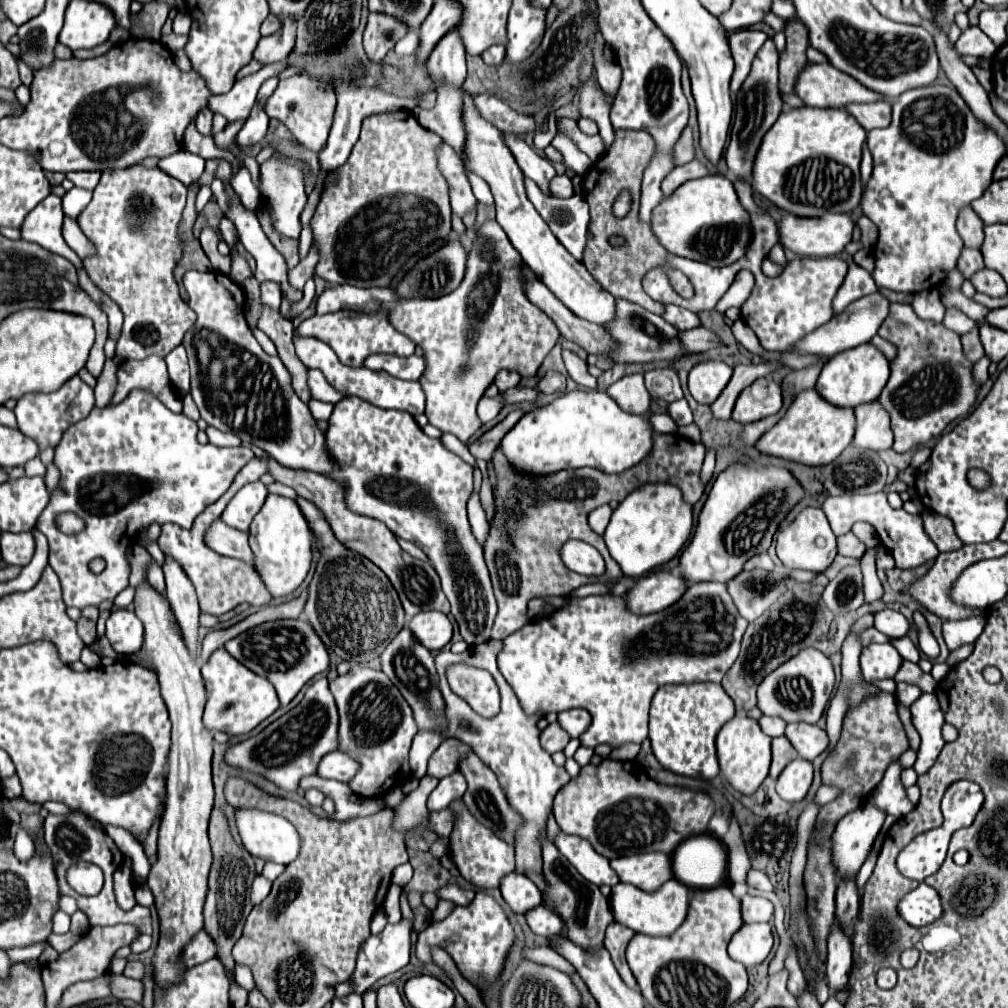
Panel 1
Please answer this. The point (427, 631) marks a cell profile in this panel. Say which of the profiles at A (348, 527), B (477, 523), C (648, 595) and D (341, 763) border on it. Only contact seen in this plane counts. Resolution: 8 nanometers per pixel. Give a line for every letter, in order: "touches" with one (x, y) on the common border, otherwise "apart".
A: touches (425, 610)
B: apart
C: apart
D: apart

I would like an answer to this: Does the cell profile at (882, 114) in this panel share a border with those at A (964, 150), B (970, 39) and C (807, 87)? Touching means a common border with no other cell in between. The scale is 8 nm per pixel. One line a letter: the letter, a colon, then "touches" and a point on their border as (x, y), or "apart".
A: touches (889, 122)
B: apart
C: touches (863, 102)

